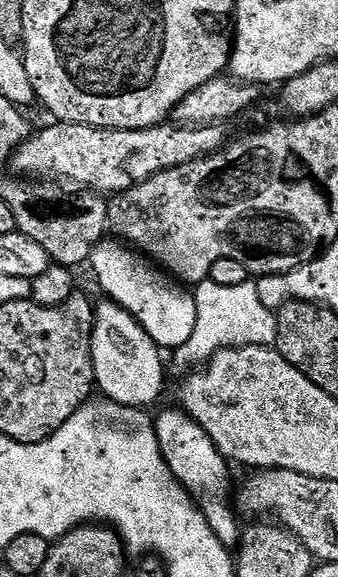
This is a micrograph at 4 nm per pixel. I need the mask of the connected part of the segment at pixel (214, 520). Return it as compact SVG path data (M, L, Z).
M181 408L161 411L157 418L154 418L153 425L166 466L170 468L184 489L196 499L206 522L213 529L213 534L227 549L234 549L241 537L241 525L239 526L231 512L232 501L231 504L229 502L231 490L229 468L231 466L228 459L216 448L209 434L191 418L187 411Z

